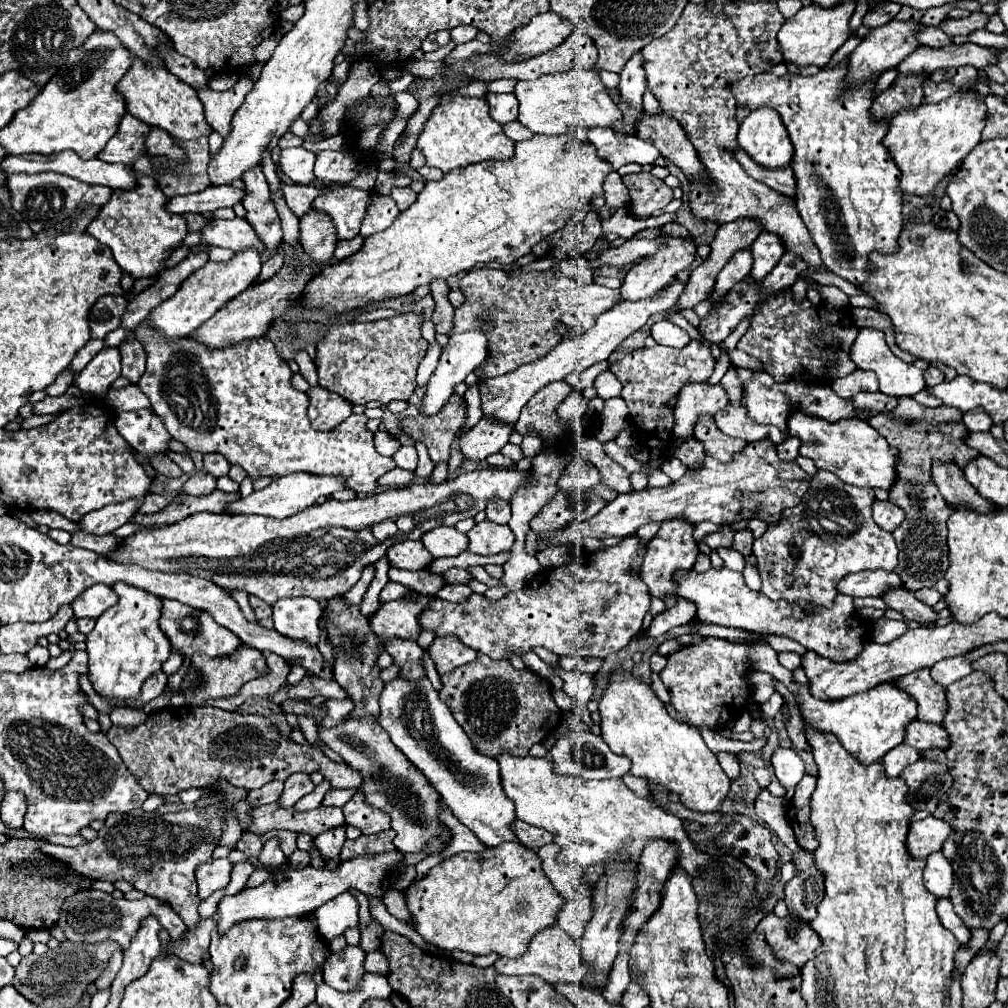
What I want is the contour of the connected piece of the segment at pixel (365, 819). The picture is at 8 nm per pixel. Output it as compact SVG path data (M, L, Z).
M359 790L343 806L343 814L345 814L347 824L359 828L363 834L379 834L379 832L385 832L391 828L389 814L383 814L383 810L369 806Z

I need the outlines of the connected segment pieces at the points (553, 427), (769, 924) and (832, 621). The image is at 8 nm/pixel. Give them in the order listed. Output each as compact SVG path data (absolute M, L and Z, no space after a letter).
M551 382L549 386L541 388L521 410L515 428L521 434L527 434L529 428L535 428L541 438L563 438L563 430L557 426L555 408L569 392L571 386L567 382Z
M773 912L765 914L757 924L757 932L765 934L765 940L771 946L777 960L791 962L797 968L811 960L813 950L821 946L821 938L813 934L809 922L803 922L797 916L779 918Z
M721 568L721 570L707 570L703 574L697 574L695 570L679 572L675 574L679 590L677 596L689 598L697 604L697 618L707 624L721 624L731 628L741 628L751 634L775 634L775 636L787 636L807 650L817 652L823 658L835 660L835 662L849 662L861 654L865 644L871 640L871 624L857 616L853 598L845 594L837 594L831 608L813 608L813 614L797 606L797 602L785 602L785 600L771 600L763 592L751 590L741 572Z

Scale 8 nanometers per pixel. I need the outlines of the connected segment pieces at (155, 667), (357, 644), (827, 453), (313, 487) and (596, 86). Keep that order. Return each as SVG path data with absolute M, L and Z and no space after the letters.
M117 582L113 590L111 586L91 586L71 606L75 618L97 618L95 628L87 634L89 678L93 688L101 696L127 700L137 698L145 678L161 670L161 664L171 654L171 644L159 630L159 616L163 606L161 598L155 594L145 594L145 590L125 586L125 582Z
M341 596L327 600L327 608L329 608L327 632L329 632L329 640L335 646L335 664L333 664L335 676L333 678L347 690L347 694L351 696L355 704L349 716L351 718L363 718L363 716L379 718L379 694L383 690L383 682L379 680L381 668L375 666L375 660L383 652L383 648L377 644L379 640L371 632L369 620L359 614L359 608L347 608Z
M793 410L789 414L789 434L801 440L799 454L811 458L819 470L829 470L837 474L843 482L853 486L869 486L869 488L885 488L889 490L895 482L895 462L897 448L891 448L887 440L871 428L867 422L823 422L823 418L811 418L809 414L801 414L801 410Z
M295 472L289 476L281 476L273 480L267 488L253 492L247 498L239 498L233 506L229 506L229 514L265 514L273 518L287 518L293 516L307 506L315 504L319 496L331 496L337 490L347 490L345 478L341 476L321 476L321 474L309 474L309 472Z
M565 70L559 74L541 76L531 82L517 82L515 92L519 100L519 116L517 120L527 126L533 134L565 134L573 128L595 128L595 126L611 126L621 120L621 110L617 104L605 94L605 86L595 70Z

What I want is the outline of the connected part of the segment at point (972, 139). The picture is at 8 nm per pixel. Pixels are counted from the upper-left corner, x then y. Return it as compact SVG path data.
M979 78L973 84L971 94L955 94L939 104L921 104L909 112L897 114L889 122L889 132L883 138L883 146L889 150L891 158L901 170L899 188L907 194L929 196L935 186L957 168L963 158L979 144L981 130L985 126L985 104L981 102L985 94L991 94L987 82Z

